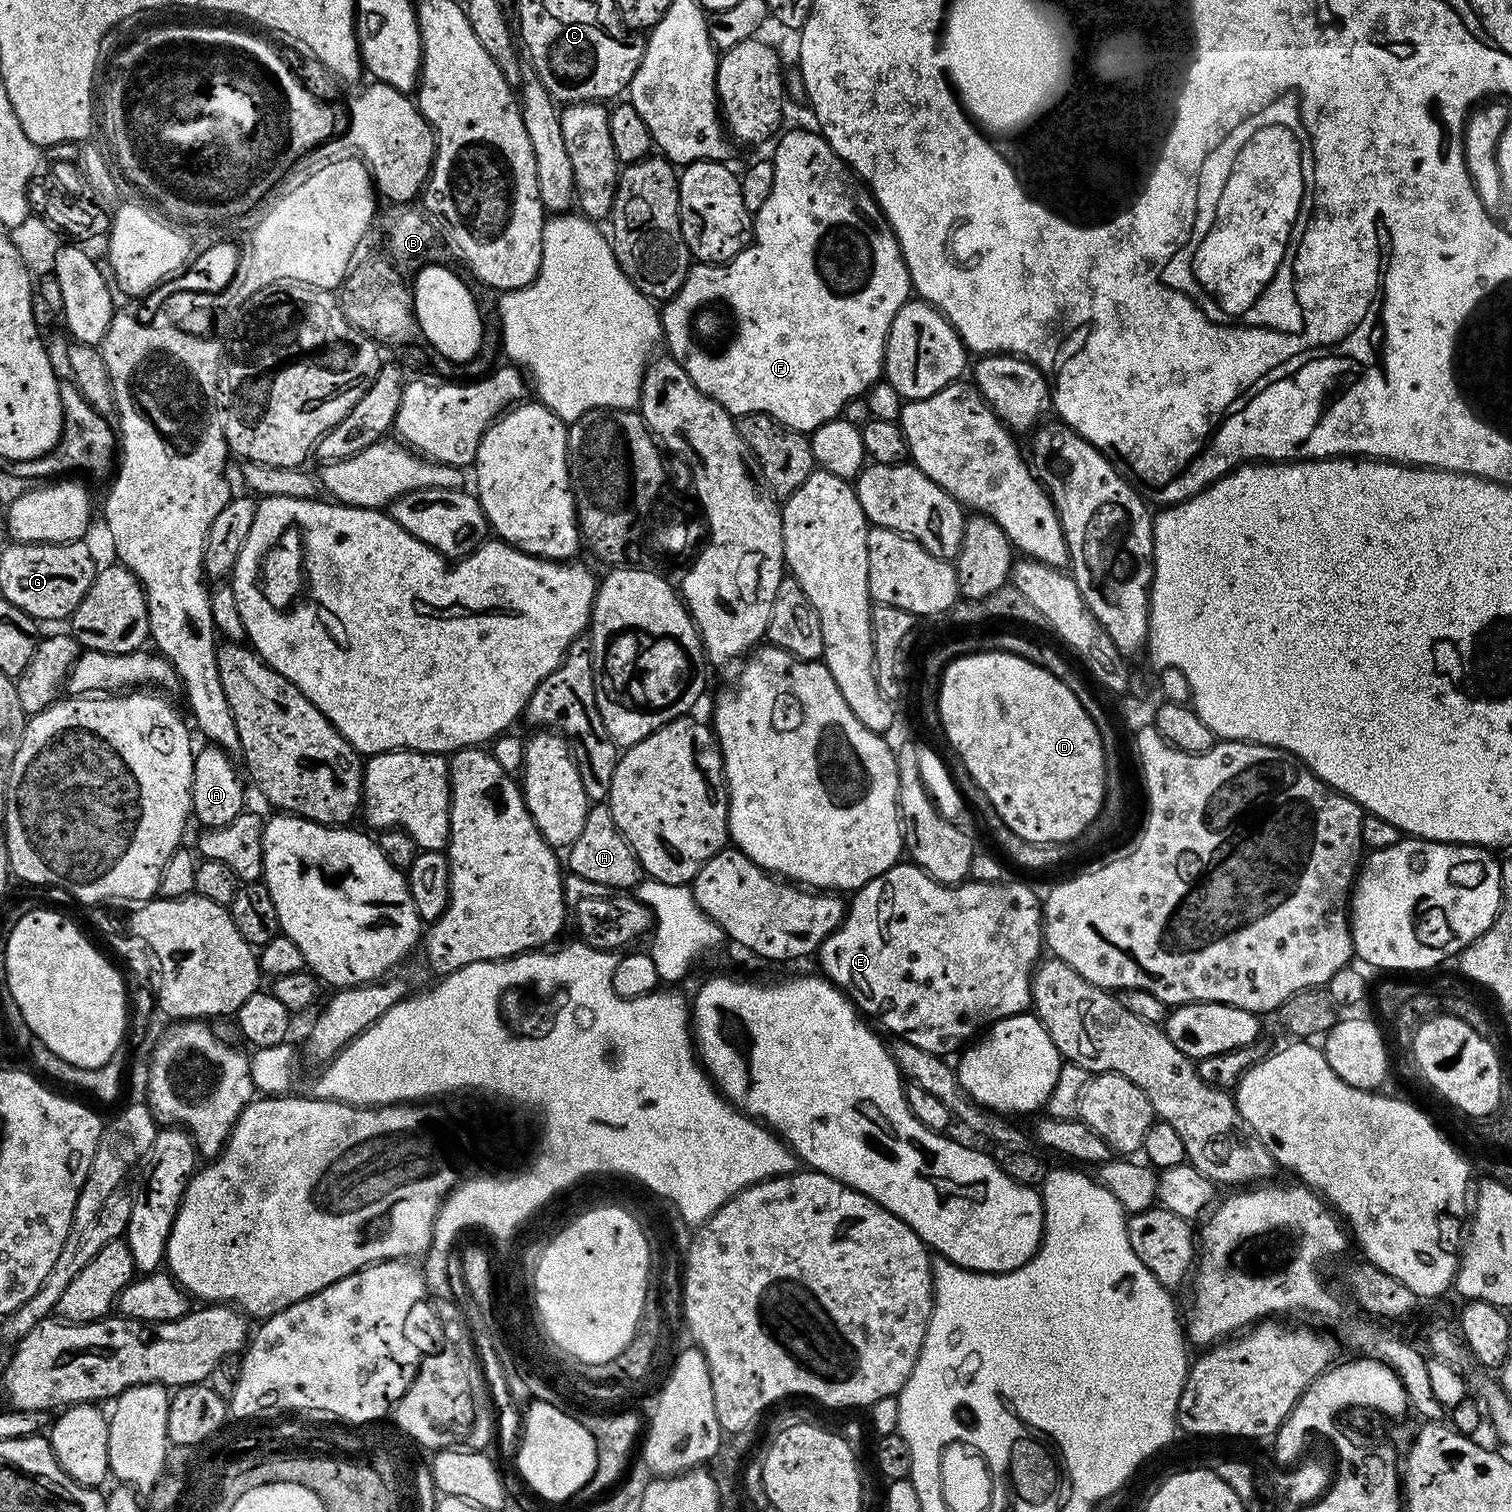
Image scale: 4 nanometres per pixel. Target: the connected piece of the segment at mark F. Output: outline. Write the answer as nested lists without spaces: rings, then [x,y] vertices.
[[[792,128],[784,137],[775,141],[776,153],[770,156],[774,166],[774,186],[770,198],[766,198],[762,210],[754,213],[754,239],[748,247],[726,264],[693,263],[688,270],[686,282],[662,308],[662,340],[672,359],[678,361],[682,370],[690,374],[690,382],[702,390],[714,402],[718,402],[733,417],[739,418],[751,412],[773,416],[795,432],[811,434],[818,426],[837,419],[851,399],[863,397],[868,389],[881,379],[884,371],[884,347],[888,331],[894,322],[894,314],[910,298],[908,267],[896,235],[888,225],[883,210],[876,204],[871,192],[858,179],[855,172],[832,149],[819,131],[807,132],[804,128]]]

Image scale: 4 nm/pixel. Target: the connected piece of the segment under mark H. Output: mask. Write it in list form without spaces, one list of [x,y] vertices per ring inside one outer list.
[[[596,802],[589,807],[586,822],[582,825],[582,834],[578,834],[578,838],[574,838],[574,842],[568,845],[566,855],[569,873],[613,890],[635,890],[646,876],[644,867],[638,862],[631,846],[624,841],[624,835],[617,830],[614,818],[604,802]]]

